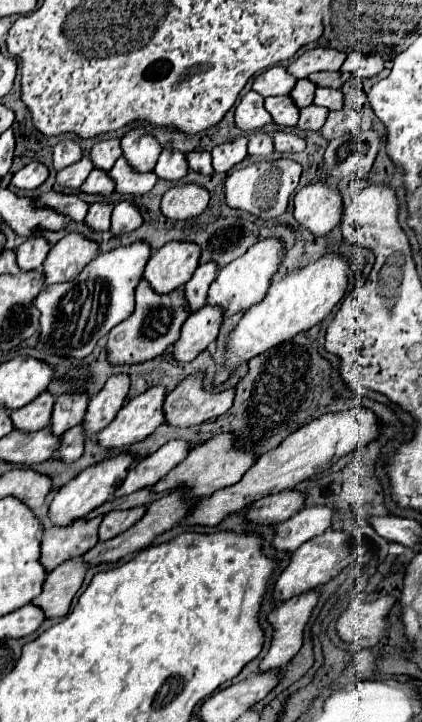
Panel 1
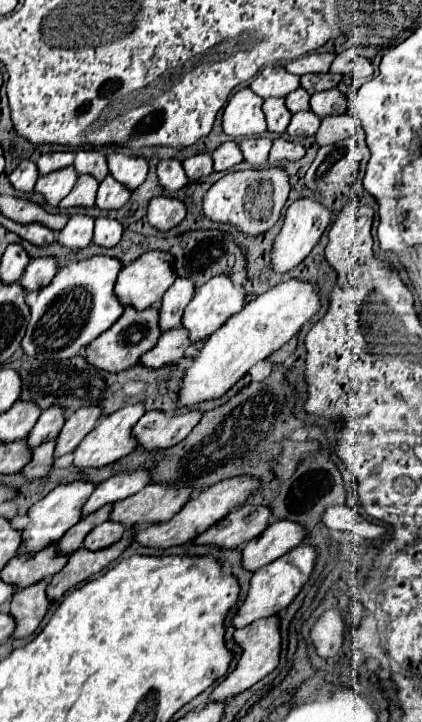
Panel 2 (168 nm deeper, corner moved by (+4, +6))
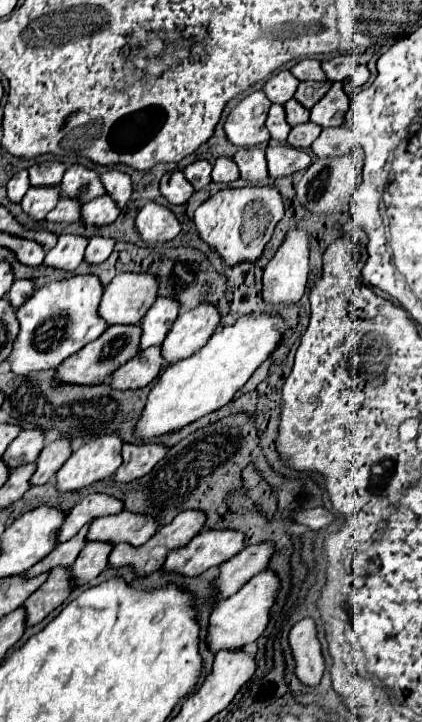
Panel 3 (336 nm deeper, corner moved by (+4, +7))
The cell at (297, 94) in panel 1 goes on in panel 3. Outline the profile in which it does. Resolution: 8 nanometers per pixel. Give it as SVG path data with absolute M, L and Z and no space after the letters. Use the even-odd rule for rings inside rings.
M294 98L288 100L288 104L284 104L284 108L286 108L286 120L290 126L308 122L308 118L310 118L310 112L300 102L296 102Z

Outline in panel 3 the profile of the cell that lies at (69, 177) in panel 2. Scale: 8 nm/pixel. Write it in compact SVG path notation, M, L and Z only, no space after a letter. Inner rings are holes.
M32 186L26 196L22 198L22 210L26 214L30 214L36 220L46 218L46 214L56 206L56 202L60 200L60 188L36 188Z

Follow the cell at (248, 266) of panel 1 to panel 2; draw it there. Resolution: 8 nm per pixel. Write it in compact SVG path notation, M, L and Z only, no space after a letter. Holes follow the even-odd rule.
M214 277L212 281L204 283L194 293L192 301L188 303L188 307L184 309L184 315L182 315L180 327L188 331L188 339L192 343L198 343L198 341L204 341L206 337L210 337L218 327L222 327L234 313L238 313L244 307L244 299L246 299L248 289L250 289L248 279L244 281L242 287L234 287L232 277Z

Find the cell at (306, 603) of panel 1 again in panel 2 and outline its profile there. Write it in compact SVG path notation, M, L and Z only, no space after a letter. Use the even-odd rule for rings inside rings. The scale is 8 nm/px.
M270 617L270 619L264 619L264 621L254 621L252 625L248 625L244 629L236 629L232 639L242 651L240 659L236 663L236 669L230 675L226 675L218 683L218 687L210 693L210 697L208 697L210 703L222 703L222 701L234 699L236 695L250 689L254 683L258 683L262 677L270 675L276 669L278 657L280 657L280 619Z

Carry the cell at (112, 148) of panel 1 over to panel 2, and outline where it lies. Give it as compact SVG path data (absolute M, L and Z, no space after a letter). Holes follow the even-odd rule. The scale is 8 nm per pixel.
M96 149L76 151L76 161L74 161L72 167L78 175L92 175L98 183L102 183L102 179L108 175L106 157Z

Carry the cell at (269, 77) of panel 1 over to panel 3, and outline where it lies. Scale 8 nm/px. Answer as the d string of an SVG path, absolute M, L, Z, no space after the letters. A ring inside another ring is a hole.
M280 70L276 76L264 82L264 94L268 96L270 102L276 104L286 104L298 88L298 80L290 74L290 70Z

